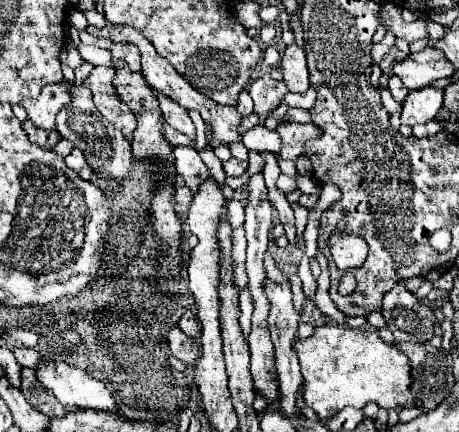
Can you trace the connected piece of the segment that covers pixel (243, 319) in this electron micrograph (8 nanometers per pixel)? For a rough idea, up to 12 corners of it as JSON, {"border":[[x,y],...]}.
{"border":[[247,288],[239,296],[243,337],[251,332],[252,298]]}

